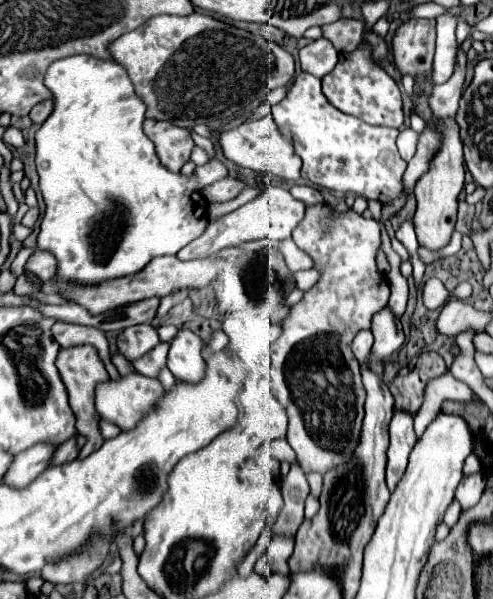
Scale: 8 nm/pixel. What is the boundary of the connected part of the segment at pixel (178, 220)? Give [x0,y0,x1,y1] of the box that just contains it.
[33,54,227,284]

